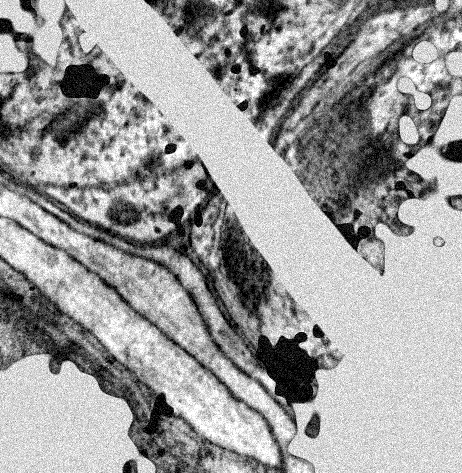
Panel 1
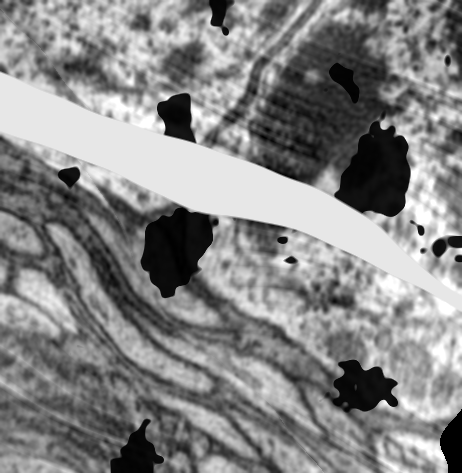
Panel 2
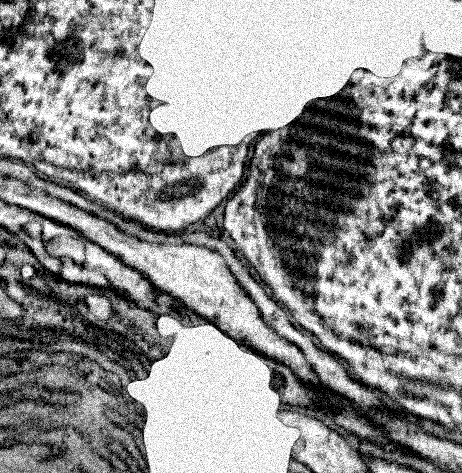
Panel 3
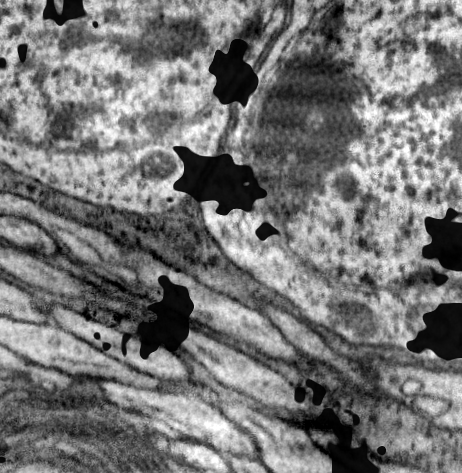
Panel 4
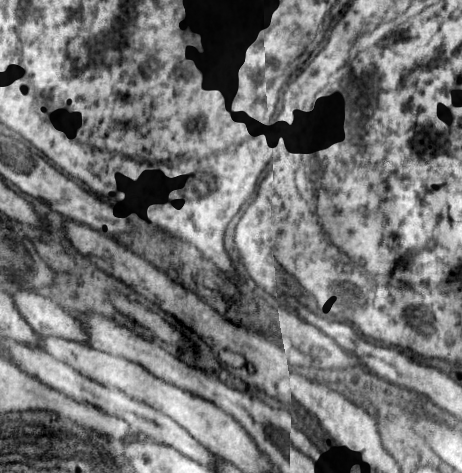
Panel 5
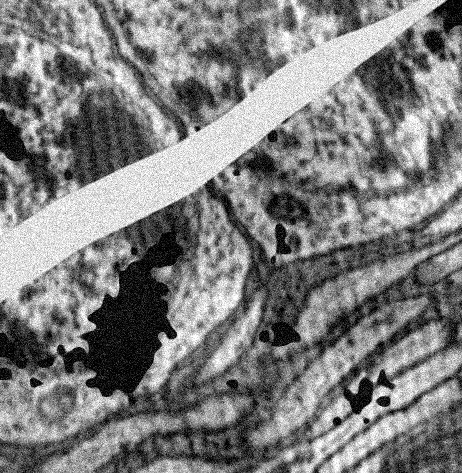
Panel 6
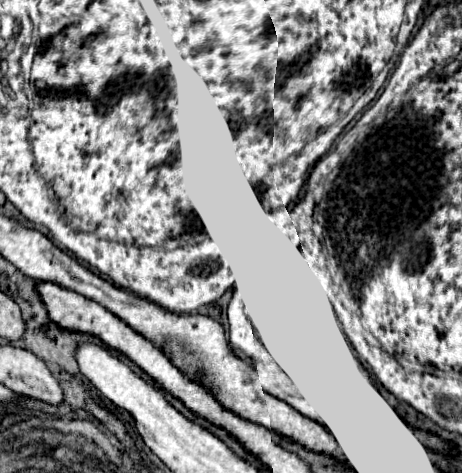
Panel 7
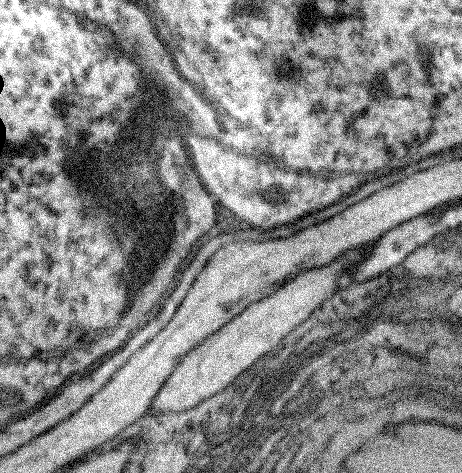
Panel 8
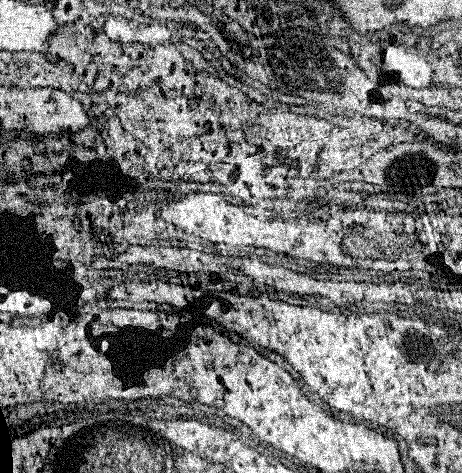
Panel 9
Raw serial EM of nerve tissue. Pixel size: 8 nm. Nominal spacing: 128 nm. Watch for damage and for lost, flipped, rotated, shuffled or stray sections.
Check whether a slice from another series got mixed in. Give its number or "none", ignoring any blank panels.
9

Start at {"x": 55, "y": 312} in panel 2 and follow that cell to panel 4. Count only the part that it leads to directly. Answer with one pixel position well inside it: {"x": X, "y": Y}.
{"x": 156, "y": 359}

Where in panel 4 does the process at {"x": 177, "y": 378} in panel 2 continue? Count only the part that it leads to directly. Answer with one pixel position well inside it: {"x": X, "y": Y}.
{"x": 25, "y": 234}

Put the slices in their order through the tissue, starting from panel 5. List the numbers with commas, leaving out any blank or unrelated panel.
5, 6, 4, 2, 7, 3, 8, 1

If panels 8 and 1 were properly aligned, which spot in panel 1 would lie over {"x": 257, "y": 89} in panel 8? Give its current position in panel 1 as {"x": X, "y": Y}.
{"x": 245, "y": 89}

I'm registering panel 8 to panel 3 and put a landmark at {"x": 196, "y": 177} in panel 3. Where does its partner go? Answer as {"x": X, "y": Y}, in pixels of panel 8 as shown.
{"x": 243, "y": 180}

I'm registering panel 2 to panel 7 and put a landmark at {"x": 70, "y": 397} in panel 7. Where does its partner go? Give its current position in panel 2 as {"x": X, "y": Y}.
{"x": 60, "y": 308}

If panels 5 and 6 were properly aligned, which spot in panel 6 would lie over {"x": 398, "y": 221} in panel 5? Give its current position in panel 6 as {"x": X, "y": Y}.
{"x": 92, "y": 294}

